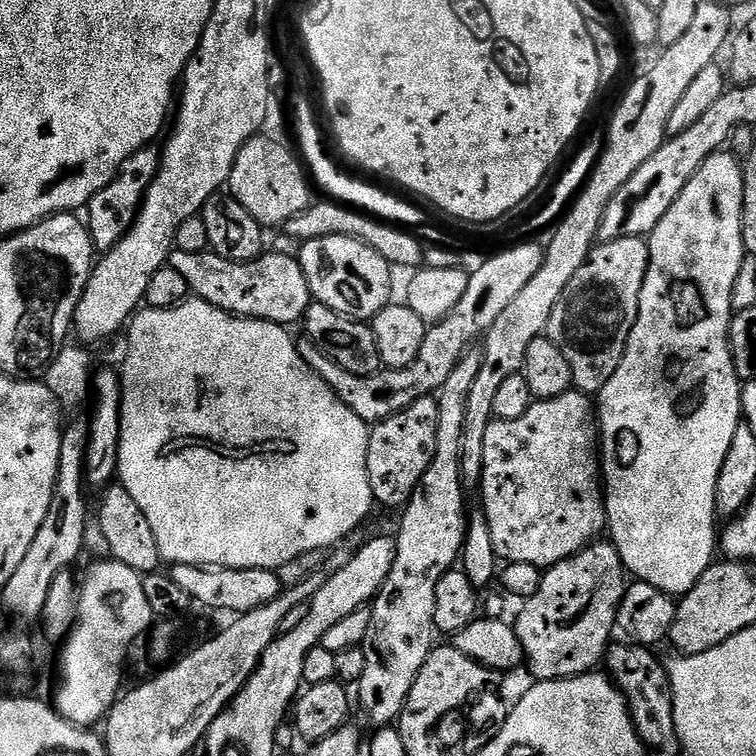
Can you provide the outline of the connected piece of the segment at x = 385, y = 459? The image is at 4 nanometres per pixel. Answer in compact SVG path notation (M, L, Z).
M436 396L418 398L406 410L394 414L390 419L371 429L368 441L368 473L372 483L372 498L377 505L399 509L408 503L410 480L408 472L425 472L436 453L438 434L438 406Z

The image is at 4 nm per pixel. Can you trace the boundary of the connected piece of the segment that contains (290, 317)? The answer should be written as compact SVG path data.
M176 248L169 256L168 266L177 270L178 274L186 279L189 289L199 299L207 301L224 312L231 312L233 316L242 316L249 320L269 320L272 324L285 326L299 325L314 302L299 259L271 250L265 251L257 260L251 260L247 264L246 262L223 261L210 252L195 253L184 248Z

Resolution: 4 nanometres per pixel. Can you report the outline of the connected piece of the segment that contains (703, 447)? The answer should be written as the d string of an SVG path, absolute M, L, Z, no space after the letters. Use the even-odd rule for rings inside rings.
M721 150L715 152L710 158L706 158L706 162L702 162L702 166L694 174L694 178L690 178L690 182L682 190L682 194L674 202L674 206L670 206L670 210L666 210L666 214L662 218L662 222L658 222L658 226L654 226L654 230L647 237L648 242L648 269L644 278L644 285L640 291L640 312L636 316L634 326L630 330L630 338L626 342L626 350L622 354L622 362L618 366L618 370L614 370L614 374L610 378L610 382L606 382L606 386L598 393L598 444L602 449L602 484L607 491L604 492L604 511L606 513L606 528L612 536L611 543L616 545L620 560L624 563L625 569L629 573L632 572L637 581L654 586L658 590L662 590L667 596L679 598L695 586L698 578L702 578L702 574L714 562L712 555L717 555L718 552L718 517L716 515L716 491L718 490L718 474L722 470L722 462L726 462L726 454L730 450L730 446L734 442L734 434L742 427L742 409L740 406L740 394L742 391L742 382L736 377L736 371L732 365L732 355L730 354L730 346L728 345L728 331L730 330L730 322L733 318L732 311L732 295L734 294L734 282L738 278L738 270L742 270L742 262L746 258L744 250L744 170L741 161L737 159L731 151Z

